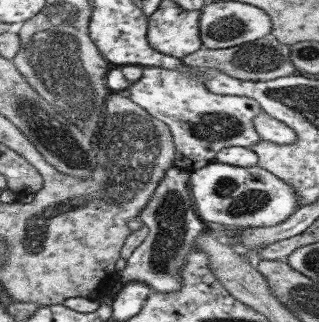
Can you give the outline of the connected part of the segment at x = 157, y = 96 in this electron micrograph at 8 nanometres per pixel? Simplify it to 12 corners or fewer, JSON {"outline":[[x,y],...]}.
{"outline":[[144,66],[129,99],[169,129],[173,166],[197,171],[261,141],[245,96]]}

